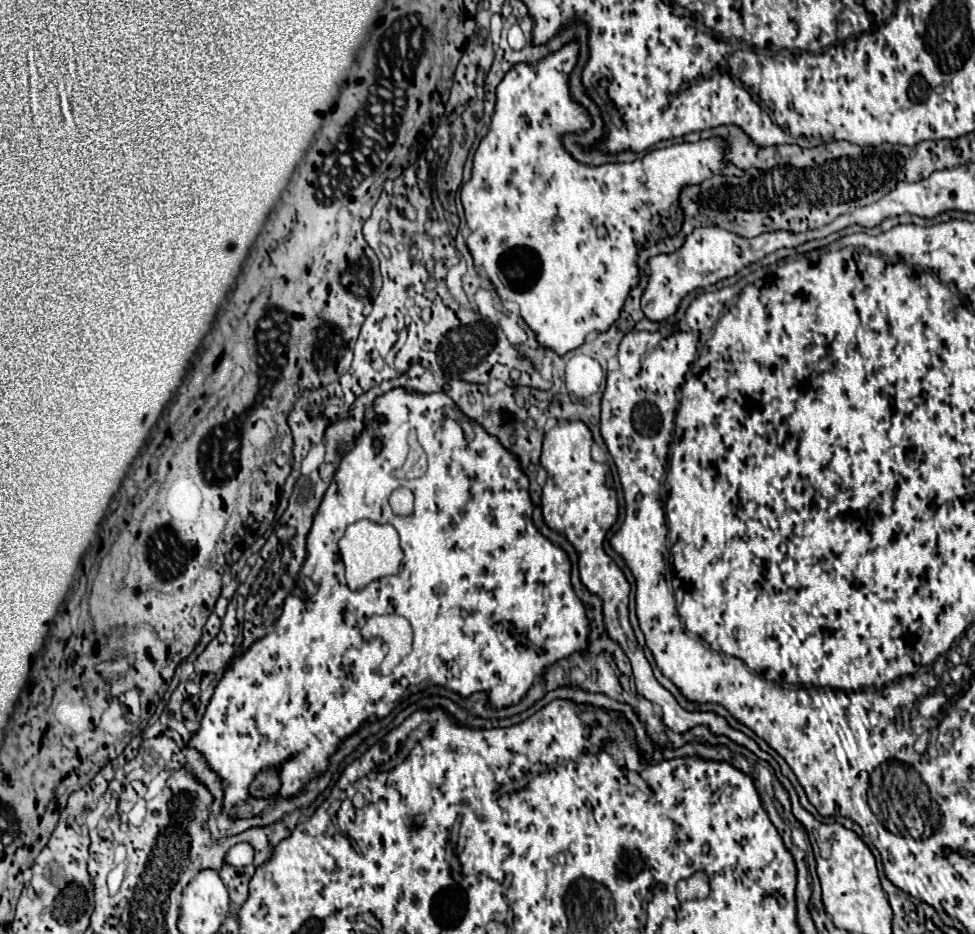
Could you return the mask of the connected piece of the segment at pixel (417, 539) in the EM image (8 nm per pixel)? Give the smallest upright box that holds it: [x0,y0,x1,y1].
[188,386,592,818]

